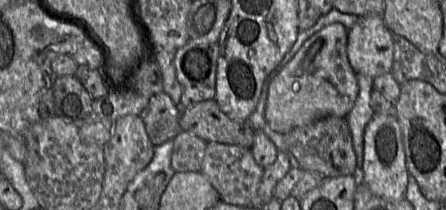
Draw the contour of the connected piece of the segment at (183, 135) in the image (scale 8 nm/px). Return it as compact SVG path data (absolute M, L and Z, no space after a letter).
M180 131L173 141L171 166L174 171L200 172L207 142L186 131Z

